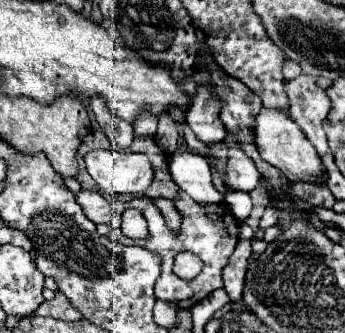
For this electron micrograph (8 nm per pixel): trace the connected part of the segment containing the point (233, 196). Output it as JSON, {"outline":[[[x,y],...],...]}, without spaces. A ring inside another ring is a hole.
{"outline":[[[230,191],[226,195],[226,205],[230,207],[232,215],[244,223],[250,215],[250,209],[252,209],[252,199],[250,199],[250,193],[242,193],[242,191]]]}

